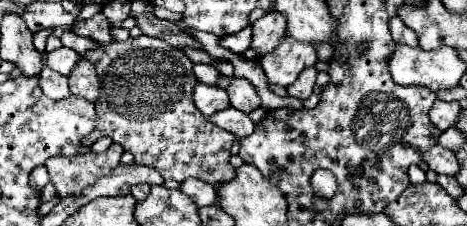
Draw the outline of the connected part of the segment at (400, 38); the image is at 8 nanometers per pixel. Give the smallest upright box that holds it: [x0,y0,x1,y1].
[388,16,418,46]

